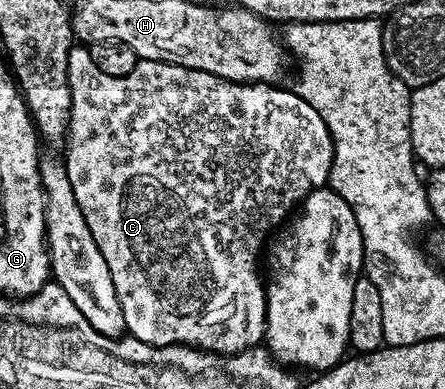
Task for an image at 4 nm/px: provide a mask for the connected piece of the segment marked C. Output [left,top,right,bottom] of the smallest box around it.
[63,45,333,355]

